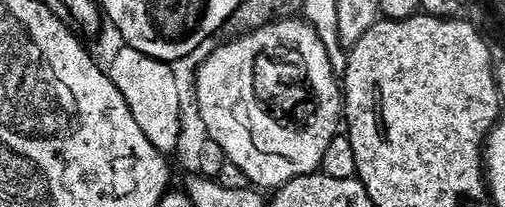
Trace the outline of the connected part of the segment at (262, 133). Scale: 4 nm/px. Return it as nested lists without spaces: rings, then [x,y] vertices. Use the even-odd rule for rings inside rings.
[[[300,18],[284,19],[259,32],[234,38],[229,42],[231,43],[222,42],[197,71],[198,105],[201,117],[209,128],[210,140],[223,147],[228,162],[233,167],[237,166],[250,179],[246,180],[257,189],[280,189],[299,177],[320,172],[321,162],[331,141],[338,138],[337,126],[340,123],[342,126],[343,123],[343,87],[339,82],[338,72],[334,71],[329,59],[328,49],[318,37],[315,28]],[[281,41],[289,45],[289,59],[285,59],[287,67],[295,65],[293,69],[297,69],[297,59],[311,59],[315,63],[317,71],[309,71],[309,75],[313,75],[311,91],[315,91],[317,99],[285,99],[285,91],[281,91],[277,97],[273,97],[273,113],[267,115],[257,89],[257,67],[261,55],[271,53],[271,49],[277,47]]]

